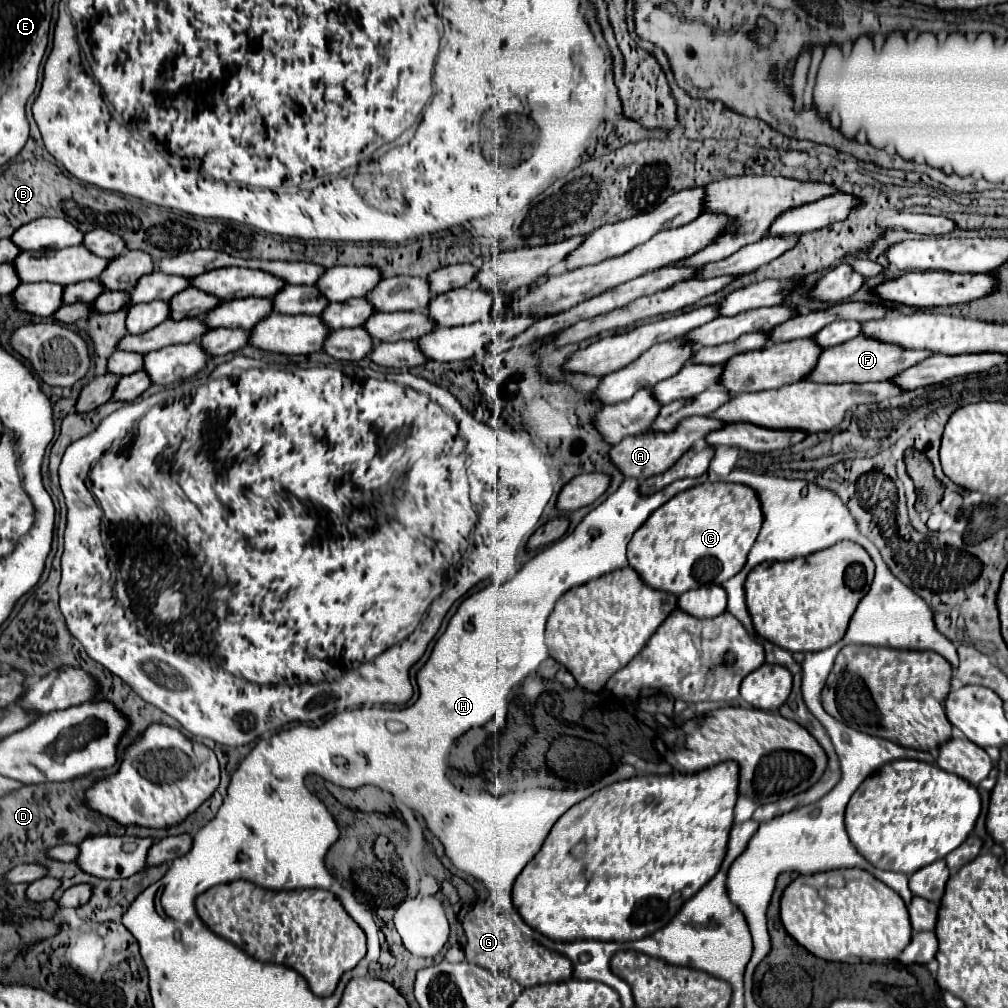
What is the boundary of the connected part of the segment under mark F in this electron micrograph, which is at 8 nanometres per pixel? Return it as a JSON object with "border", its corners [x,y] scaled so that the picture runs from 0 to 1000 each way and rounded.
{"border":[[[851,332],[849,336],[843,336],[841,340],[833,340],[833,344],[817,346],[813,352],[813,358],[812,358],[810,366],[804,370],[802,378],[810,378],[810,380],[875,378],[875,376],[893,372],[893,368],[899,368],[901,364],[917,358],[923,352],[925,352],[923,348],[899,348],[897,344],[889,344],[887,340],[877,340],[877,338],[865,336],[861,332]]]}

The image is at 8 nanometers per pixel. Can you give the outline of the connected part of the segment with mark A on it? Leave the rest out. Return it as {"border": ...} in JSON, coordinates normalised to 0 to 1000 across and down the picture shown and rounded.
{"border":[[[692,412],[683,414],[683,416],[675,418],[675,422],[669,428],[663,428],[663,430],[635,430],[635,432],[625,432],[625,434],[617,436],[613,441],[607,443],[605,453],[621,473],[631,473],[631,475],[637,477],[637,475],[643,475],[647,471],[659,469],[690,438],[698,436],[704,428],[710,428],[710,426],[716,426],[716,424],[718,424],[718,420],[714,420],[714,416],[708,416],[708,414],[692,414]]]}

